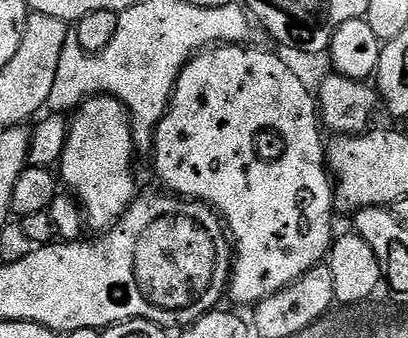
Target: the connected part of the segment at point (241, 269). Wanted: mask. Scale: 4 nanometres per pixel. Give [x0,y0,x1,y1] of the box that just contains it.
[153,44,335,307]

